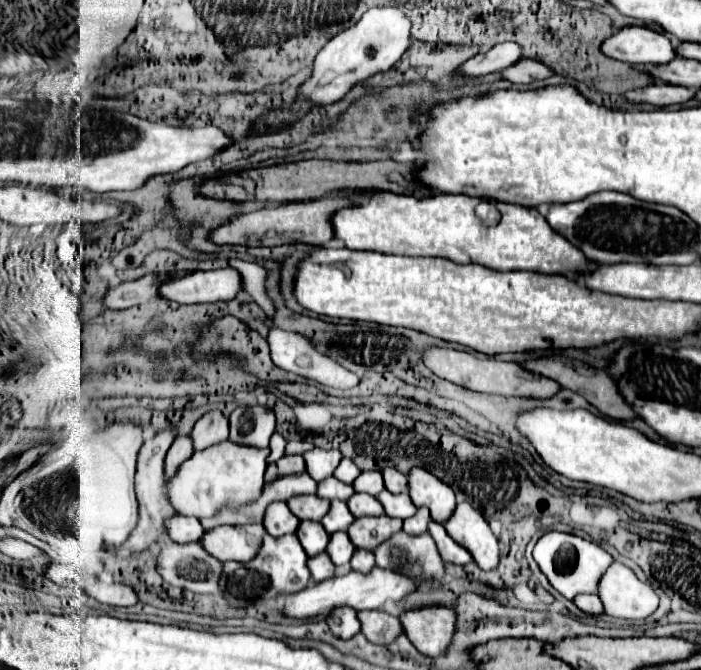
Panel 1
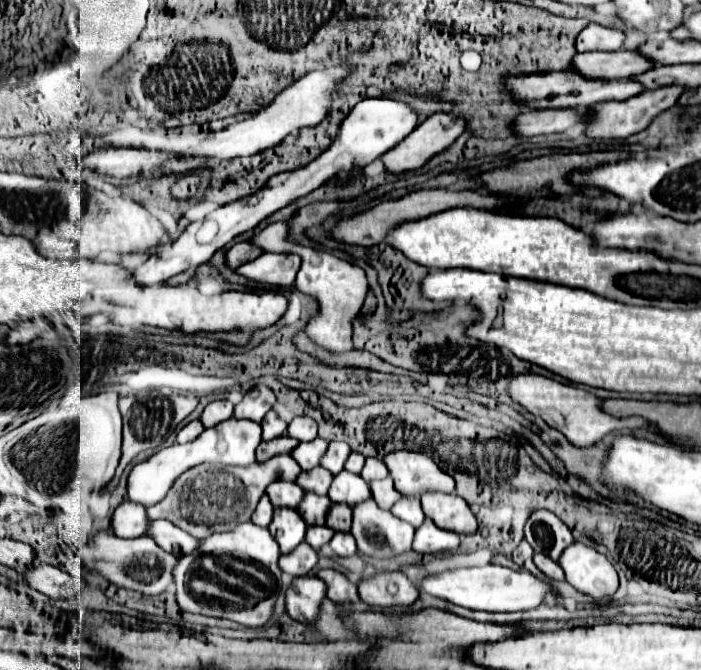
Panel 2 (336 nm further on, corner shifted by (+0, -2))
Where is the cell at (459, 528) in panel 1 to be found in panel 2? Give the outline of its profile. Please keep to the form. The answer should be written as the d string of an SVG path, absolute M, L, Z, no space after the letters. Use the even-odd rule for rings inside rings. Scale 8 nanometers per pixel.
M423 493L421 495L423 513L435 521L437 527L455 531L459 535L471 535L477 531L477 519L469 509L467 501L459 495L445 493Z

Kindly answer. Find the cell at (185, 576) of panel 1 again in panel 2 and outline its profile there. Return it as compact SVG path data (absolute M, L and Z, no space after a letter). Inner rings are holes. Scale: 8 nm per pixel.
M97 535L85 547L79 549L79 555L85 567L97 569L111 583L125 589L139 591L143 595L159 595L165 589L169 589L175 581L173 569L177 565L177 557L171 553L165 553L151 537L121 539L115 535Z

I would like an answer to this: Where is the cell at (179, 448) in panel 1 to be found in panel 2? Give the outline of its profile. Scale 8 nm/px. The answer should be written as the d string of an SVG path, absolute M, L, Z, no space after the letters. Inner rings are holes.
M195 419L195 421L187 423L187 425L179 431L179 435L177 435L177 443L189 443L189 441L197 439L197 437L201 435L201 431L203 431L203 429L205 429L205 427L201 425L201 421L199 421L199 419Z

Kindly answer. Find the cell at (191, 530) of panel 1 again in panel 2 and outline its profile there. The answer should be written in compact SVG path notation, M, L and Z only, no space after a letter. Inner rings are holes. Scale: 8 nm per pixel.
M127 501L115 509L113 531L117 537L125 537L125 539L143 537L147 535L149 525L151 525L151 519L147 515L147 507L141 503Z

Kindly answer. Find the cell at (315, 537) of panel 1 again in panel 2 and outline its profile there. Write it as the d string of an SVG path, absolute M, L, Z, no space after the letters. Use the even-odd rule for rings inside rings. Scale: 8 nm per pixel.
M277 507L269 531L279 543L281 553L291 553L299 543L305 541L307 523L299 515L299 511L287 511L287 507Z

